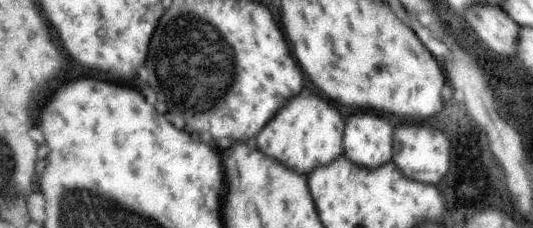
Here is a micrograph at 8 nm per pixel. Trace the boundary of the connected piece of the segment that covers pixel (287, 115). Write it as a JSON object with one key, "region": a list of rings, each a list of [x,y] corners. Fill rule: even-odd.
{"region":[[[298,93],[272,117],[268,125],[260,131],[260,137],[256,137],[256,147],[264,149],[268,157],[276,157],[282,165],[288,165],[288,169],[296,169],[298,173],[308,173],[318,165],[327,164],[335,160],[336,156],[342,153],[343,139],[342,129],[344,123],[338,115],[338,111],[324,99],[320,99],[314,93]]]}

